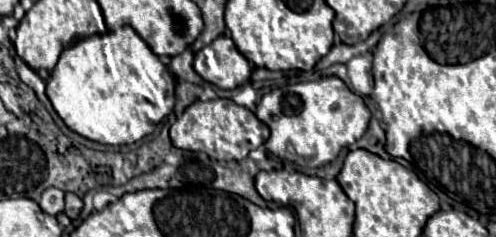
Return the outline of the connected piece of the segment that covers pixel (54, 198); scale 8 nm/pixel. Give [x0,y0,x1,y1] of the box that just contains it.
[39,188,65,216]

